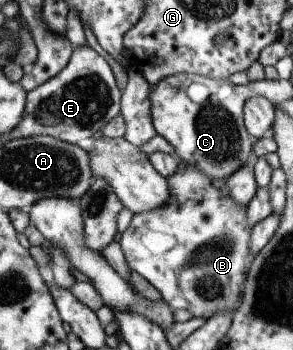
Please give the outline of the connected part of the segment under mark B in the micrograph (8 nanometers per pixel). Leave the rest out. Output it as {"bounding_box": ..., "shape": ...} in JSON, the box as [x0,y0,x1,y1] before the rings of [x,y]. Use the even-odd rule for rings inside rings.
{"bounding_box":[119,160,257,320],"shape":[[[179,160],[179,162],[180,167],[178,167],[178,171],[176,171],[172,177],[168,177],[171,193],[168,203],[166,203],[164,207],[160,207],[160,209],[136,213],[130,227],[122,233],[119,242],[121,243],[122,251],[124,251],[124,257],[126,257],[126,261],[128,261],[131,269],[136,271],[136,273],[140,273],[140,275],[145,277],[154,287],[157,287],[171,308],[174,310],[188,310],[194,315],[194,318],[209,320],[218,313],[220,315],[226,315],[226,313],[234,312],[241,303],[249,269],[251,268],[254,258],[257,256],[256,253],[250,251],[250,241],[252,241],[254,225],[248,223],[248,205],[240,205],[240,203],[236,203],[236,201],[230,197],[228,183],[225,183],[226,179],[210,179],[210,177],[202,175],[196,165],[188,165],[188,163],[184,163],[184,161],[181,160]]]}

